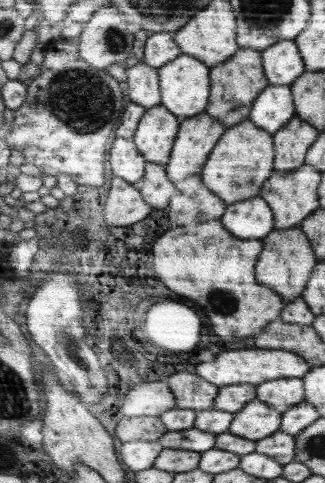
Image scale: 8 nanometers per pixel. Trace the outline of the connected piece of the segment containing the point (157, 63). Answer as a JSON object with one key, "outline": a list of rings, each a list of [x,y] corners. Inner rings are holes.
{"outline":[[[163,31],[151,33],[144,47],[144,63],[159,69],[166,63],[173,62],[182,53],[174,41],[174,33]]]}

